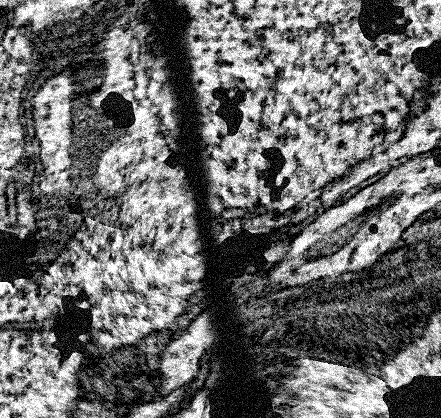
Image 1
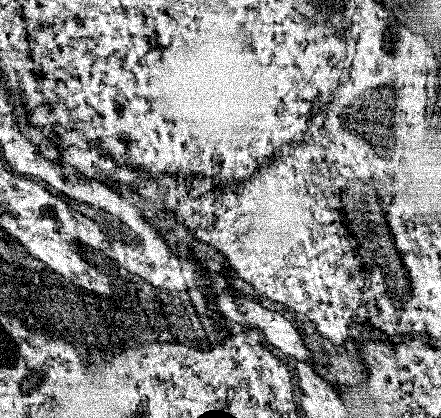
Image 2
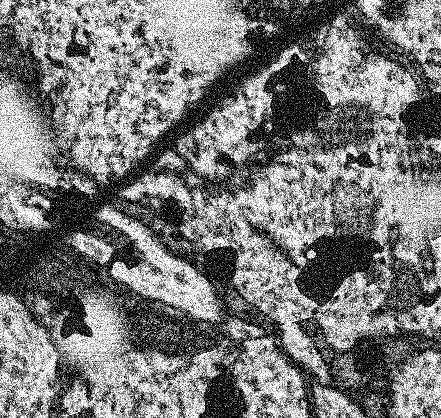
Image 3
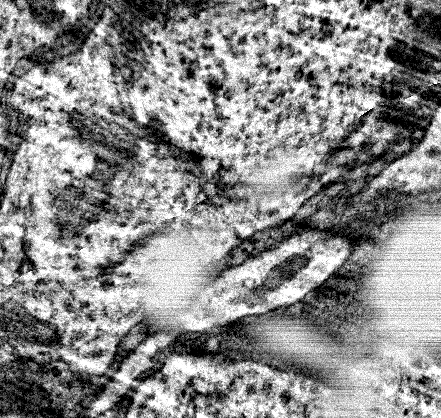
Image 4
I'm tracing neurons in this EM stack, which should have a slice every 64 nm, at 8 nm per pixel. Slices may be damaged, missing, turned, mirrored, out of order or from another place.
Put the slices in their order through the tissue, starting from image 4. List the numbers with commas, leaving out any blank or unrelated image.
4, 3, 2, 1

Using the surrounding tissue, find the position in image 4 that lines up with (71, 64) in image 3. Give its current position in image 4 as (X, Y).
(385, 32)

